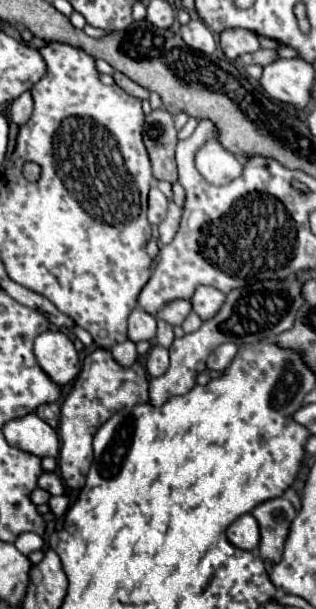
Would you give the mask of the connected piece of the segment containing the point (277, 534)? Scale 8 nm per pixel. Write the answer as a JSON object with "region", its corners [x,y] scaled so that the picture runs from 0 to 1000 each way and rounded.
{"region":[[[858,818],[820,828],[794,844],[820,857],[826,870],[820,906],[832,923],[877,926],[896,913],[896,897],[915,877],[915,864],[934,851],[934,834],[902,818]]]}

